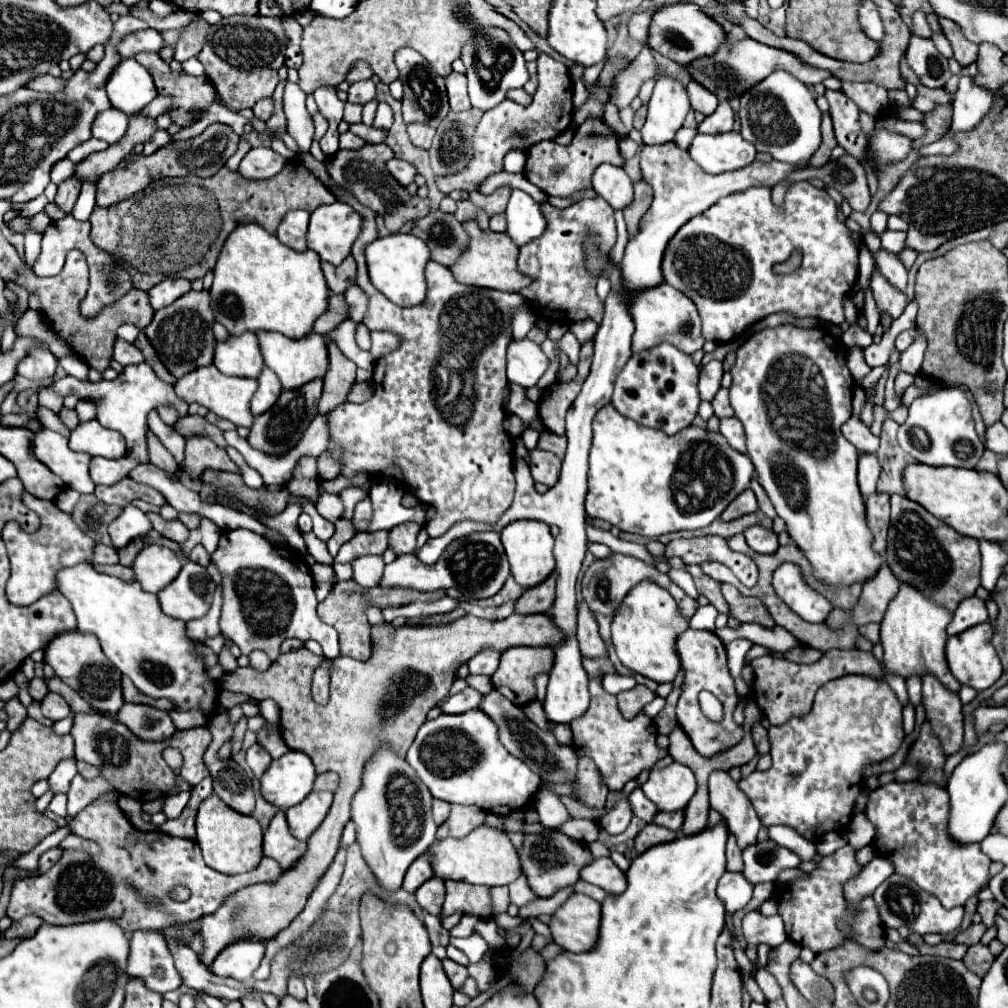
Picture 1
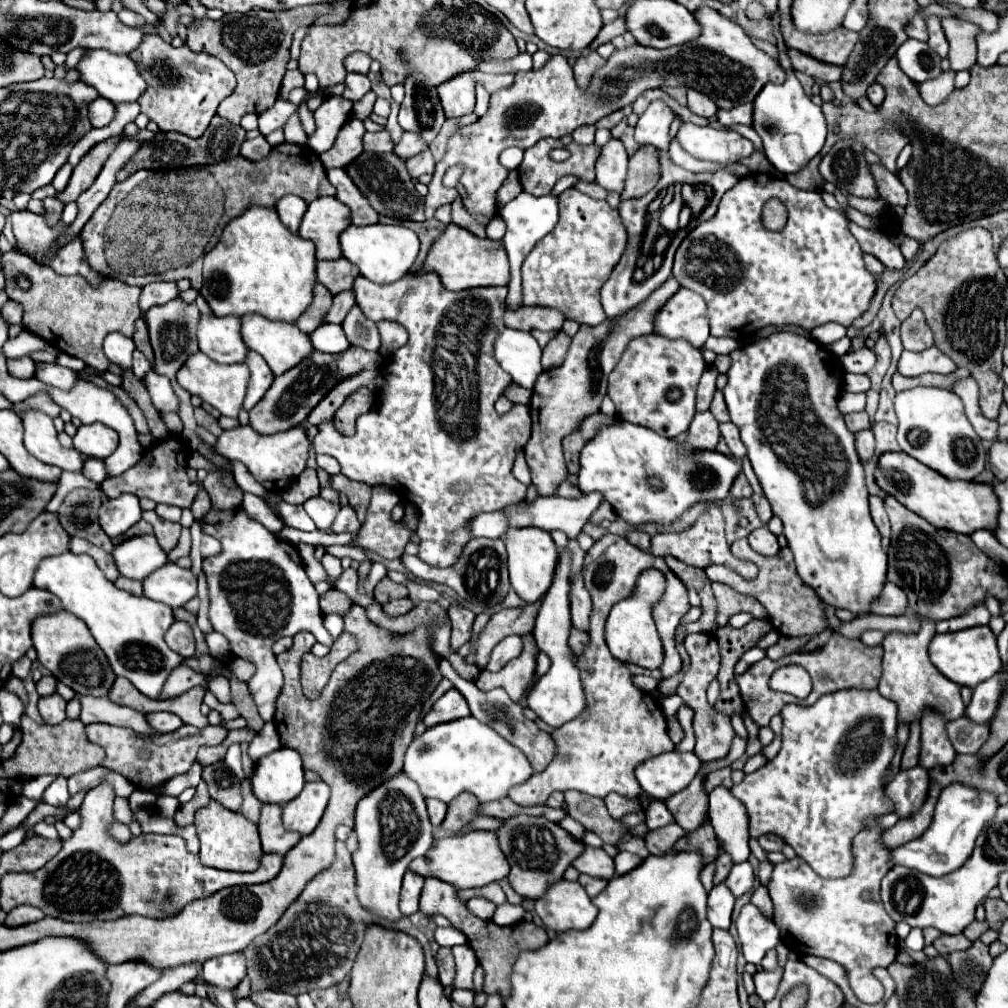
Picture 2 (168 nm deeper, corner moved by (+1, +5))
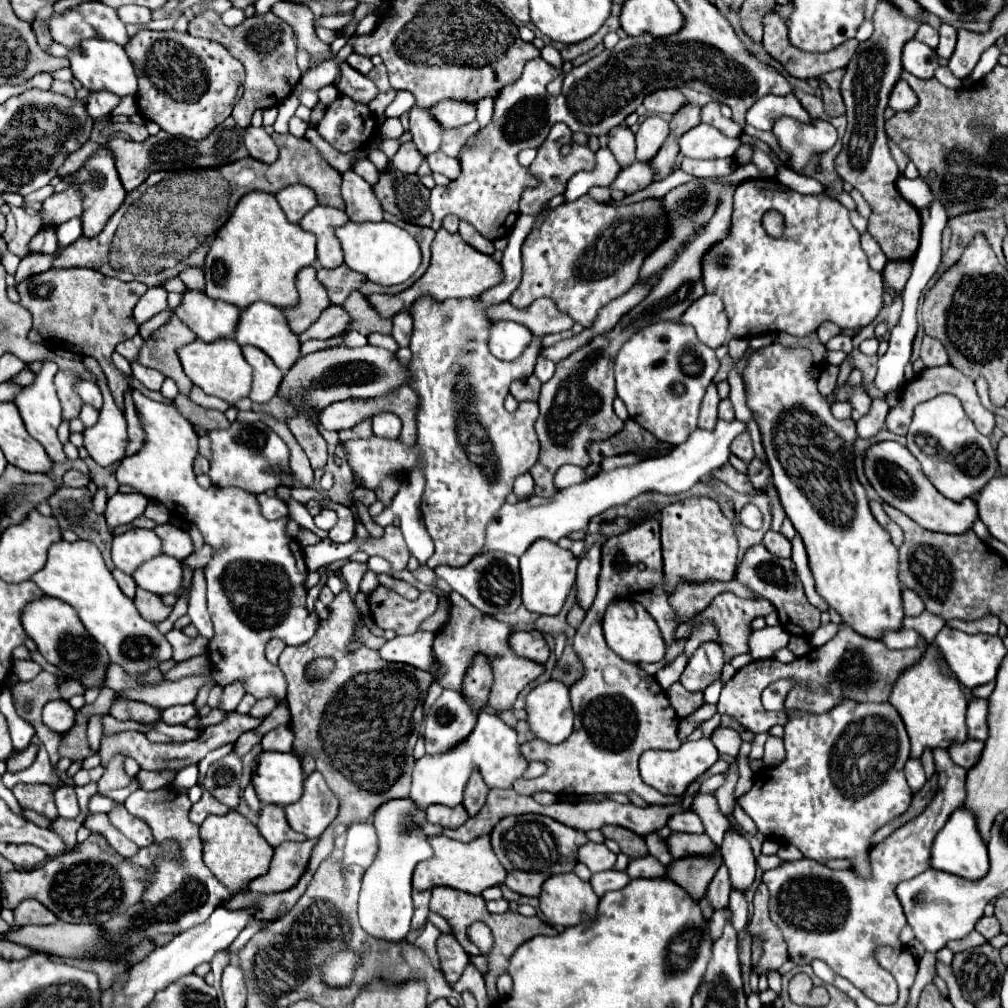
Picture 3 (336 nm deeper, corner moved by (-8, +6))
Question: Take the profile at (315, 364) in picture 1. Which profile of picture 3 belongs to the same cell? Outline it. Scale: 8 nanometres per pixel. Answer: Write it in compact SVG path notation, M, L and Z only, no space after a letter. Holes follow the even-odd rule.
M256 302L256 304L250 304L248 308L244 308L240 312L240 320L238 320L238 326L236 326L234 340L240 346L250 344L250 346L262 348L282 372L288 372L288 368L292 368L292 364L296 364L296 360L300 358L300 354L298 354L298 350L300 350L298 336L288 328L288 322L286 322L282 310L272 306L272 304Z

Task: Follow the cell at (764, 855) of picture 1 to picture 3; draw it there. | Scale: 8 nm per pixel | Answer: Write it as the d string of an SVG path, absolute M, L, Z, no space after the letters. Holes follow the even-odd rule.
M742 892L730 894L730 912L732 912L732 926L736 932L744 930L748 924L748 908L746 908L746 896Z

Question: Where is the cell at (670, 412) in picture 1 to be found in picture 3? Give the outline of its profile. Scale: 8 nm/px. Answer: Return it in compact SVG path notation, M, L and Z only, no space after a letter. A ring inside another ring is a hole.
M660 320L636 332L616 354L616 392L632 420L652 432L658 440L682 444L696 430L698 408L704 392L718 372L718 358L702 344L692 326L676 320Z

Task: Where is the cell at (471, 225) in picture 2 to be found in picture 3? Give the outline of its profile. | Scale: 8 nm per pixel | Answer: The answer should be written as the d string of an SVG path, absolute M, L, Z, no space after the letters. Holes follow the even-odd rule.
M460 222L460 230L458 230L458 234L462 236L462 240L464 240L466 244L470 244L472 248L476 248L478 252L482 252L482 254L494 254L494 246L492 246L492 242L486 240L484 236L480 236L480 234L476 232L476 228L472 228L472 224Z

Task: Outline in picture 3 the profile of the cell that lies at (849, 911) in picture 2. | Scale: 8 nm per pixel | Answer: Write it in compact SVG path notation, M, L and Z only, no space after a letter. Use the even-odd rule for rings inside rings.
M936 748L932 754L936 774L940 776L940 788L936 788L932 804L924 808L918 818L906 822L870 850L870 878L856 876L852 870L832 870L808 858L784 862L780 868L764 872L762 878L770 892L770 918L776 920L782 930L790 960L796 966L824 960L836 974L850 980L876 1004L894 1004L898 1000L894 976L874 960L876 946L900 946L898 934L906 926L906 916L896 896L896 884L930 868L930 850L936 832L944 828L948 816L960 808L966 798L966 770L950 760L948 750Z

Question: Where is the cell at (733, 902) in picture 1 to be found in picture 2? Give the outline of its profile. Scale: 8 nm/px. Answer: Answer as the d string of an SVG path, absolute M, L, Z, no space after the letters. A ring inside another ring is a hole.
M725 881L713 885L713 889L709 893L709 907L707 907L707 917L709 917L711 925L729 929L733 905L735 905L735 897L731 897L731 889L727 889Z

